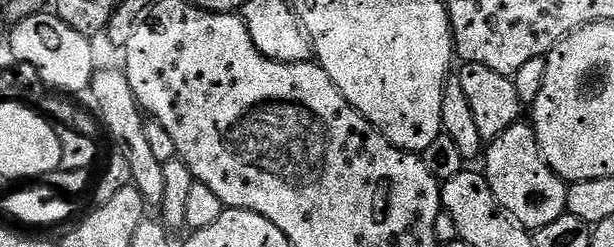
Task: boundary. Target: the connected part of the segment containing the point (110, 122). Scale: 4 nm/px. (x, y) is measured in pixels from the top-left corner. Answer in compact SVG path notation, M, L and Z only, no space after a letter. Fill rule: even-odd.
M124 69L101 70L93 75L91 95L97 101L96 113L99 115L100 125L109 133L114 142L116 153L121 154L131 166L132 185L143 196L146 207L160 208L163 204L163 163L155 160L151 147L147 145L147 134L143 111L135 100L135 92L131 92L131 84L127 84ZM101 113L101 118L100 114Z

